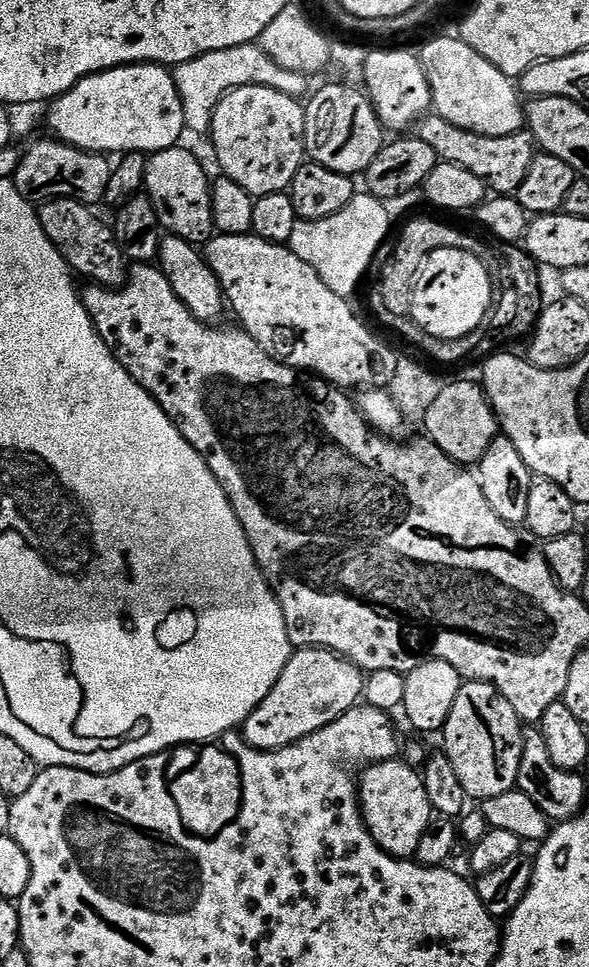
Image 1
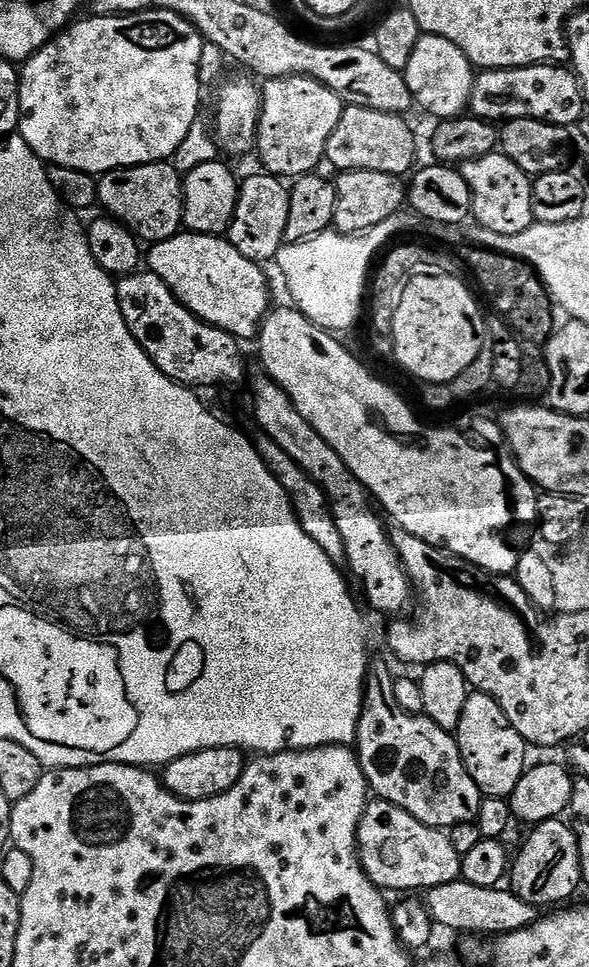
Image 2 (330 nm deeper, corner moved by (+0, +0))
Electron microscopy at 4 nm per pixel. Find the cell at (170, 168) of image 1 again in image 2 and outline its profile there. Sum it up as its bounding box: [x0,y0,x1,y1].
[98,163,184,241]

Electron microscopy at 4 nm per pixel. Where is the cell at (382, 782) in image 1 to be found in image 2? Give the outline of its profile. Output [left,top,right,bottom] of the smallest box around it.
[356,799,462,894]

